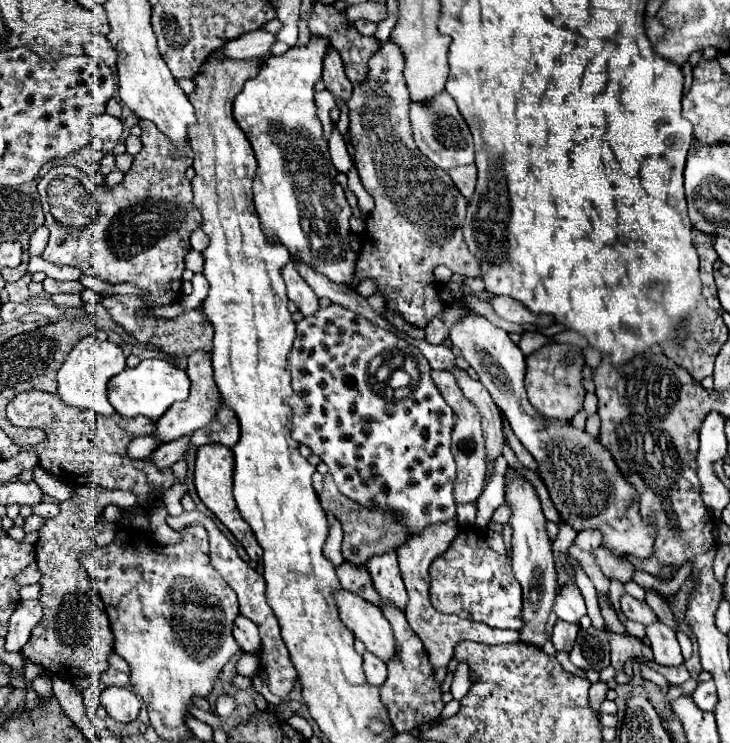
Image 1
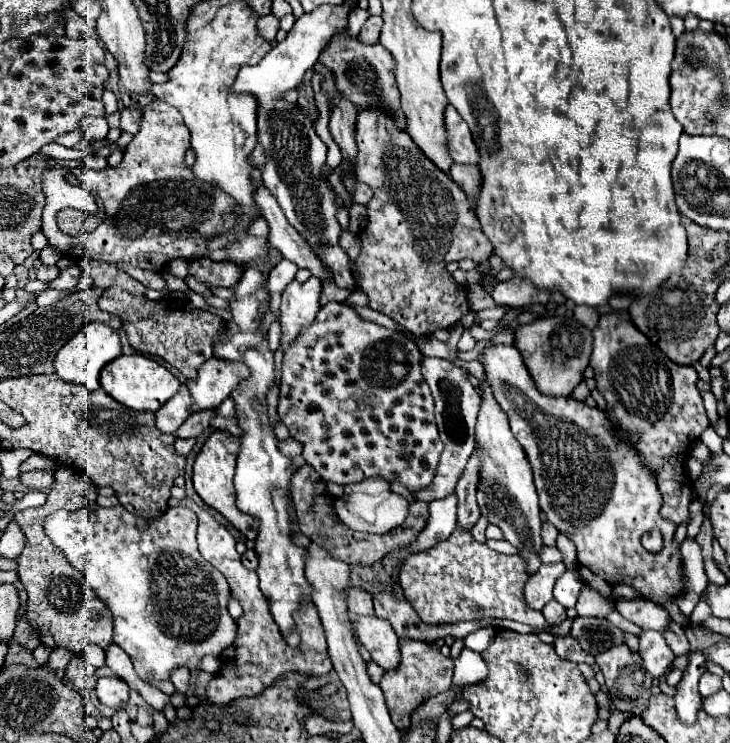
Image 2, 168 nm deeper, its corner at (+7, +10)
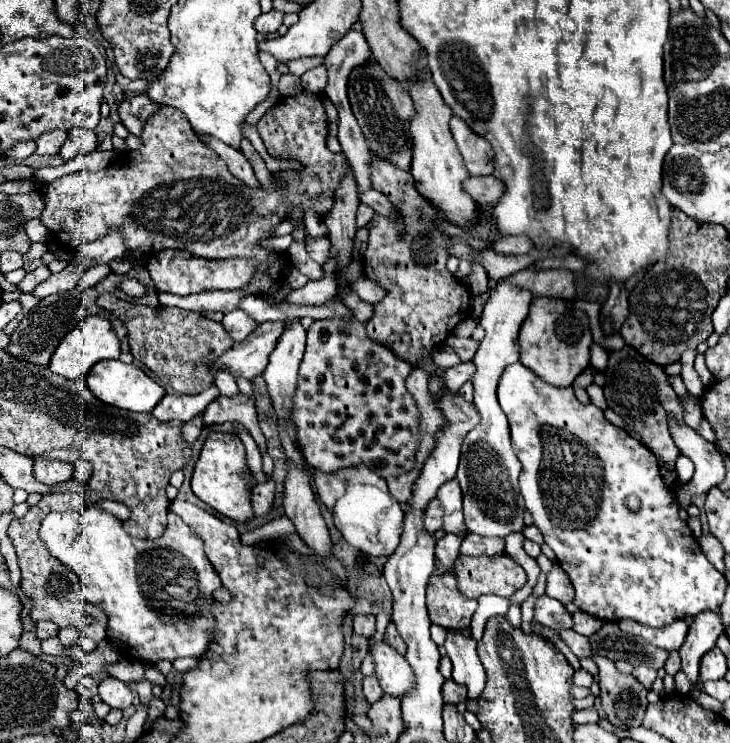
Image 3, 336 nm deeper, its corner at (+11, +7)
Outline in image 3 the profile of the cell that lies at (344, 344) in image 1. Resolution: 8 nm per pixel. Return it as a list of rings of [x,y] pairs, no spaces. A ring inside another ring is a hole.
[[[339,316],[329,320],[315,320],[307,328],[307,348],[299,366],[299,380],[291,410],[297,444],[305,462],[321,472],[367,466],[381,478],[395,478],[413,470],[415,454],[419,450],[421,414],[413,396],[405,388],[405,380],[411,370],[413,366],[391,352],[391,348],[369,340],[369,334],[359,320],[343,320]]]

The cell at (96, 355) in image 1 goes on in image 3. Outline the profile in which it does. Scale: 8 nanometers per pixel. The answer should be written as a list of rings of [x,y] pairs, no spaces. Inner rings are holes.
[[[89,316],[73,332],[69,332],[61,340],[61,344],[57,346],[57,350],[51,356],[49,370],[53,374],[59,374],[59,376],[67,378],[67,380],[79,380],[79,378],[85,378],[87,372],[93,368],[93,364],[97,364],[99,360],[119,358],[119,354],[121,354],[119,352],[119,338],[113,332],[111,322],[103,316]]]

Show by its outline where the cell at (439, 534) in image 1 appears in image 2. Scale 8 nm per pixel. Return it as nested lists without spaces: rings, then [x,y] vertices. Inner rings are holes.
[[[449,493],[449,497],[429,503],[427,527],[419,533],[417,541],[413,541],[409,547],[395,549],[393,553],[389,553],[383,559],[387,573],[393,573],[393,569],[399,569],[399,565],[403,563],[403,557],[407,557],[409,553],[425,551],[425,549],[437,545],[439,541],[445,541],[455,531],[455,519],[457,519],[457,495],[455,493]]]

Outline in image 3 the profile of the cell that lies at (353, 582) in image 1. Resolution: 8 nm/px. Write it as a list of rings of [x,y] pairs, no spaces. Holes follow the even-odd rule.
[[[357,614],[353,616],[353,630],[371,638],[375,634],[375,616],[373,614]]]

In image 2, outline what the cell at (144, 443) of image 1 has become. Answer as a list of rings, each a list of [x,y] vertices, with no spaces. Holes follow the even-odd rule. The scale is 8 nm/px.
[[[185,383],[181,385],[181,389],[177,391],[175,397],[171,397],[155,415],[157,415],[157,429],[163,433],[175,433],[181,425],[181,421],[185,421],[185,417],[189,417],[189,389],[185,389]]]

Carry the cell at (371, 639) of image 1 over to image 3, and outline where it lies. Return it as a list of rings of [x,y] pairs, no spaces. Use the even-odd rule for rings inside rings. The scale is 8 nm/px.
[[[379,640],[369,646],[369,654],[375,662],[375,676],[385,694],[403,698],[413,684],[413,670],[407,660],[397,654],[385,640]]]

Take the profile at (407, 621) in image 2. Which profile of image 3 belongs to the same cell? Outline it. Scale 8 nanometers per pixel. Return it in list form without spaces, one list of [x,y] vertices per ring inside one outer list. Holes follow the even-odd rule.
[[[389,622],[387,630],[385,630],[385,640],[387,640],[399,654],[405,654],[405,652],[407,652],[407,644],[405,644],[405,640],[401,638],[401,634],[397,632],[397,628],[395,628],[393,622]]]

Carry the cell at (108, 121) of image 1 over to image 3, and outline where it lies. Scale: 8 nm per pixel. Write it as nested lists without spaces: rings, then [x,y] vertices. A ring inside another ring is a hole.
[[[73,128],[69,132],[65,144],[61,146],[59,154],[65,160],[73,160],[73,158],[89,154],[93,150],[97,150],[97,134],[87,128]]]

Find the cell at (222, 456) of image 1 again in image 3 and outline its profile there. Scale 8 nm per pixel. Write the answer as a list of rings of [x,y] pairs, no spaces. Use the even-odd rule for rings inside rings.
[[[211,432],[203,444],[201,456],[195,464],[191,488],[199,500],[203,500],[207,506],[217,510],[219,514],[235,520],[235,522],[249,522],[255,518],[251,502],[249,502],[249,486],[251,478],[245,468],[245,446],[241,440],[237,440],[235,434],[227,432]]]

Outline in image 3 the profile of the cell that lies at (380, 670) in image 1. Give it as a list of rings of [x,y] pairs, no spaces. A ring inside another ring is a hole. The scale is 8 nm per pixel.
[[[365,676],[363,678],[363,694],[365,694],[365,698],[367,698],[369,704],[377,702],[383,696],[383,690],[381,690],[381,686],[379,686],[379,682],[377,682],[375,676]]]

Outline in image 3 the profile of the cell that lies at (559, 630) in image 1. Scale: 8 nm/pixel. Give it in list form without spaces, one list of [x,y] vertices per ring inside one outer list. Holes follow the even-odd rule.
[[[539,596],[535,602],[535,620],[549,628],[571,628],[571,614],[565,610],[565,606],[559,600],[553,600],[549,596]]]

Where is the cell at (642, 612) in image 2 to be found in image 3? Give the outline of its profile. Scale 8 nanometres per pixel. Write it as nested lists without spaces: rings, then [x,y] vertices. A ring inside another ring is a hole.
[[[619,620],[617,622],[621,626],[623,632],[641,636],[645,640],[649,640],[649,644],[665,648],[665,650],[677,650],[681,648],[685,636],[687,636],[687,624],[683,620],[675,620],[669,626],[661,626],[661,628],[651,628],[645,624],[639,624],[635,620]]]

